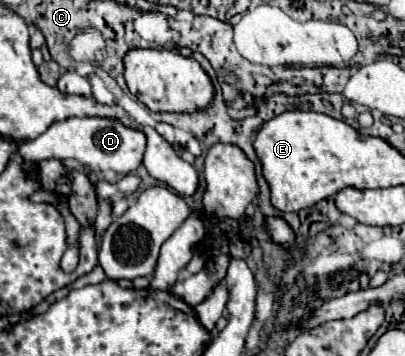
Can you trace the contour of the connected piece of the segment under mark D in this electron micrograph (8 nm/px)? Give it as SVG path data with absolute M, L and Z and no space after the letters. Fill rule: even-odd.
M72 117L68 121L60 121L52 125L46 133L36 137L34 141L18 143L18 155L26 163L40 163L42 159L78 159L82 165L92 171L116 171L122 175L132 173L144 157L146 135L138 129L126 127L118 119L108 117Z

